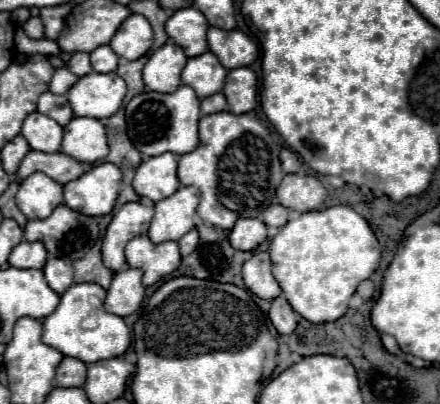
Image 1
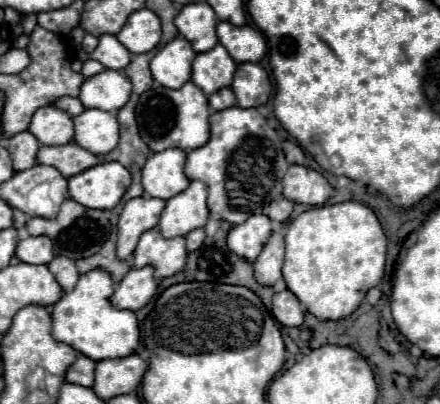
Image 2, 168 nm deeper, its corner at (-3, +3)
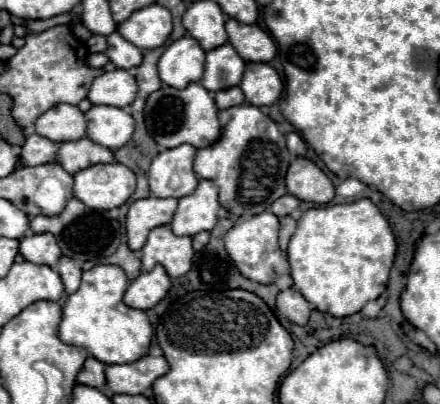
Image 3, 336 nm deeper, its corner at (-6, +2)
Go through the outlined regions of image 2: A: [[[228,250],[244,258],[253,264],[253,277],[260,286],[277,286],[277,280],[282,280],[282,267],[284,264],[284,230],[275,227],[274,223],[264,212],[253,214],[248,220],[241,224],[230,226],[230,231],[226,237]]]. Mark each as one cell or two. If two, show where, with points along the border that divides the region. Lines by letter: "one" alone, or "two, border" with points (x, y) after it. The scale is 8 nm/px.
A: two, border (275, 227), (258, 256), (252, 262)

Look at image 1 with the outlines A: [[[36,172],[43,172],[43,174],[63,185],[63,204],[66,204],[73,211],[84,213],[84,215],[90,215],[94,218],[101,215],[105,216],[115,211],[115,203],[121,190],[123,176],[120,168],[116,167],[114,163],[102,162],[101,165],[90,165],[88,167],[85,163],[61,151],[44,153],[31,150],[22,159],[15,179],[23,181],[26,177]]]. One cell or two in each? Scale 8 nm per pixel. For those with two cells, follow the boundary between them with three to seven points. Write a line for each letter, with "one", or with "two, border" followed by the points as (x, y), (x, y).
A: two, border (88, 167), (83, 173), (69, 180), (63, 186)

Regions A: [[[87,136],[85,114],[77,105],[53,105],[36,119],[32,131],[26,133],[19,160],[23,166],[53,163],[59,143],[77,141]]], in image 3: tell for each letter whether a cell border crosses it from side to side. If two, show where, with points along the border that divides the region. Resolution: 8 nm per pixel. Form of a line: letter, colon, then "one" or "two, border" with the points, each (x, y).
A: two, border (32, 131), (34, 130), (58, 143)

